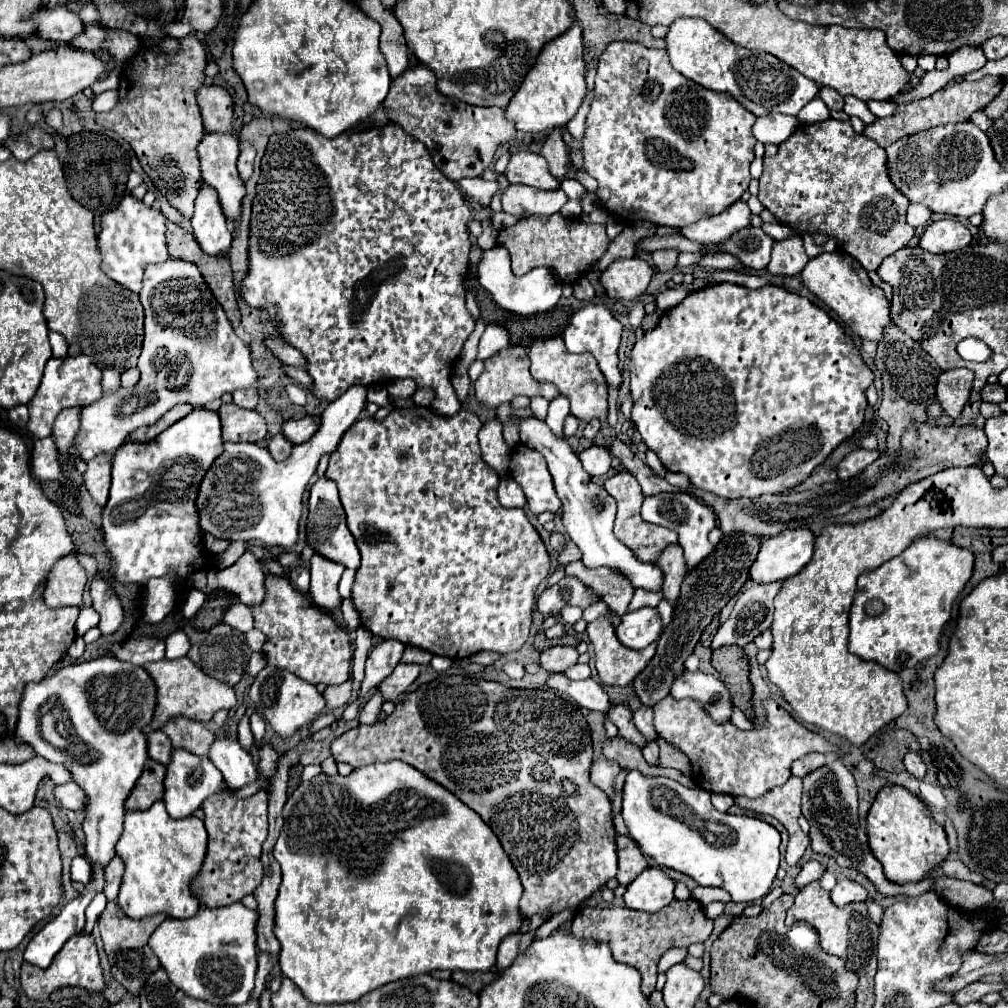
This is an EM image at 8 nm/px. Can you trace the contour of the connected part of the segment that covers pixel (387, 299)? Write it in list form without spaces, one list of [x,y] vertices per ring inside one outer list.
[[[396,124],[372,128],[366,132],[340,134],[340,138],[324,138],[322,134],[316,134],[308,128],[292,128],[288,132],[272,134],[262,158],[262,174],[256,186],[250,222],[250,272],[242,280],[242,298],[250,306],[268,310],[272,318],[276,316],[282,322],[280,332],[284,334],[288,344],[298,348],[308,358],[308,374],[314,380],[314,394],[320,400],[332,402],[354,384],[370,386],[372,382],[412,378],[418,388],[432,390],[432,412],[440,416],[454,416],[460,410],[460,402],[450,380],[452,364],[460,356],[464,342],[474,330],[474,320],[466,310],[466,290],[462,282],[466,276],[466,264],[472,246],[468,220],[470,208],[462,192],[434,166],[426,146]]]

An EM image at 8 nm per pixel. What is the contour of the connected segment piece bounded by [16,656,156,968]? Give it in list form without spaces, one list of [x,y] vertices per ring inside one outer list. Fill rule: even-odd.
[[[102,656],[96,660],[88,660],[82,664],[72,664],[62,670],[58,670],[54,676],[44,678],[38,684],[28,684],[20,702],[20,716],[18,716],[18,728],[16,728],[16,738],[18,742],[28,742],[38,756],[50,760],[50,762],[62,762],[66,768],[74,774],[76,784],[86,792],[88,796],[88,808],[86,808],[86,820],[84,820],[84,834],[86,834],[86,854],[92,864],[92,880],[86,884],[82,894],[68,902],[62,912],[52,918],[28,944],[24,952],[24,960],[38,966],[38,968],[48,968],[54,954],[60,952],[60,948],[68,942],[68,938],[76,936],[84,928],[84,910],[92,902],[94,894],[104,888],[104,870],[108,862],[116,856],[116,842],[122,834],[122,822],[124,822],[124,802],[130,796],[134,784],[142,776],[144,764],[150,758],[148,756],[148,738],[144,734],[144,726],[152,722],[156,710],[156,684],[152,676],[142,670],[140,666],[134,666],[130,662],[122,662],[114,656]],[[46,714],[54,716],[54,730],[58,736],[64,738],[64,750],[52,746],[44,734],[42,734],[42,718]]]

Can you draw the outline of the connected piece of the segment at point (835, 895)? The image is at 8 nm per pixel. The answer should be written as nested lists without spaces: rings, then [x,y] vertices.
[[[840,880],[830,894],[832,894],[832,902],[836,906],[846,906],[850,902],[864,902],[868,896],[866,888],[854,880]]]

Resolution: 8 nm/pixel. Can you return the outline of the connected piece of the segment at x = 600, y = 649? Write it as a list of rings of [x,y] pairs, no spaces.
[[[598,618],[586,628],[590,642],[594,644],[596,670],[604,684],[608,686],[628,686],[652,660],[656,644],[642,650],[628,650],[620,646],[614,626],[608,618]]]

